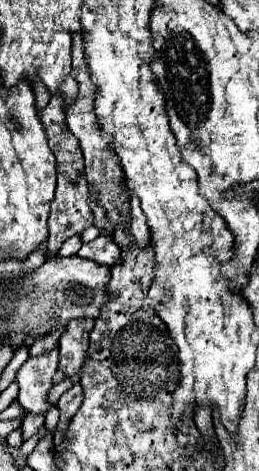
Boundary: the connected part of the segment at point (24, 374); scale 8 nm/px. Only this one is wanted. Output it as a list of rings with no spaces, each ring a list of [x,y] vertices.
[[[50,351],[40,357],[30,357],[16,373],[20,387],[18,403],[30,415],[46,415],[52,409],[48,393],[54,387],[54,375],[58,371],[58,351]]]

